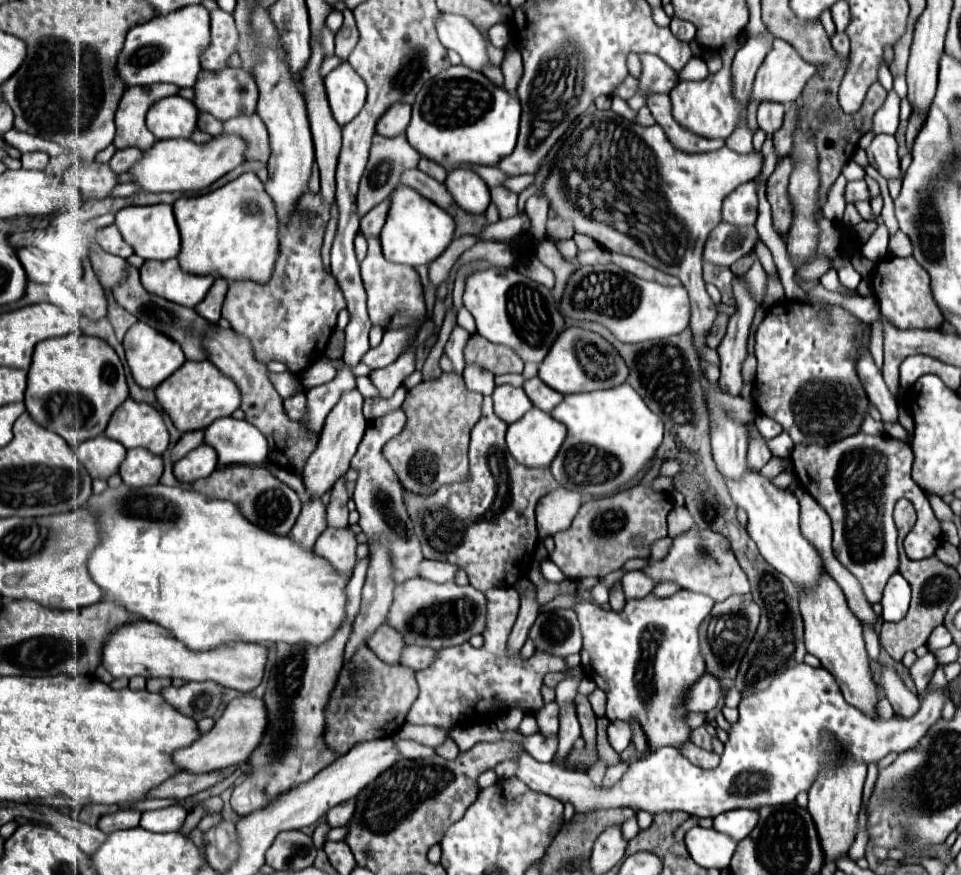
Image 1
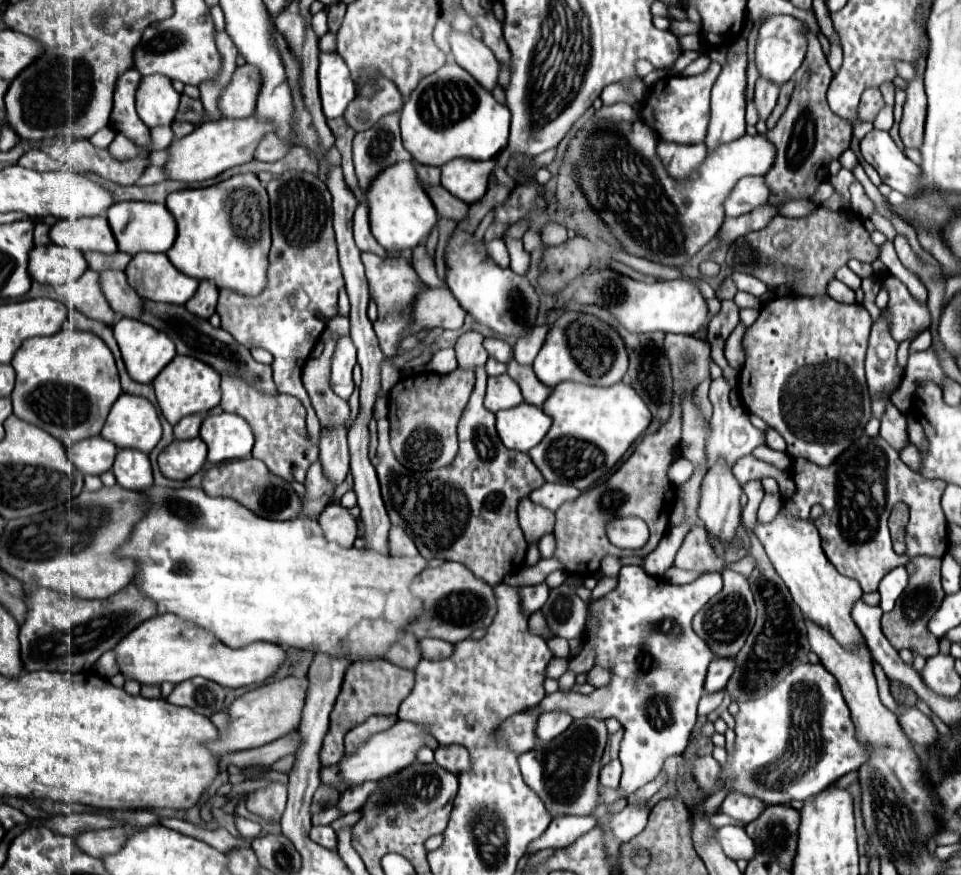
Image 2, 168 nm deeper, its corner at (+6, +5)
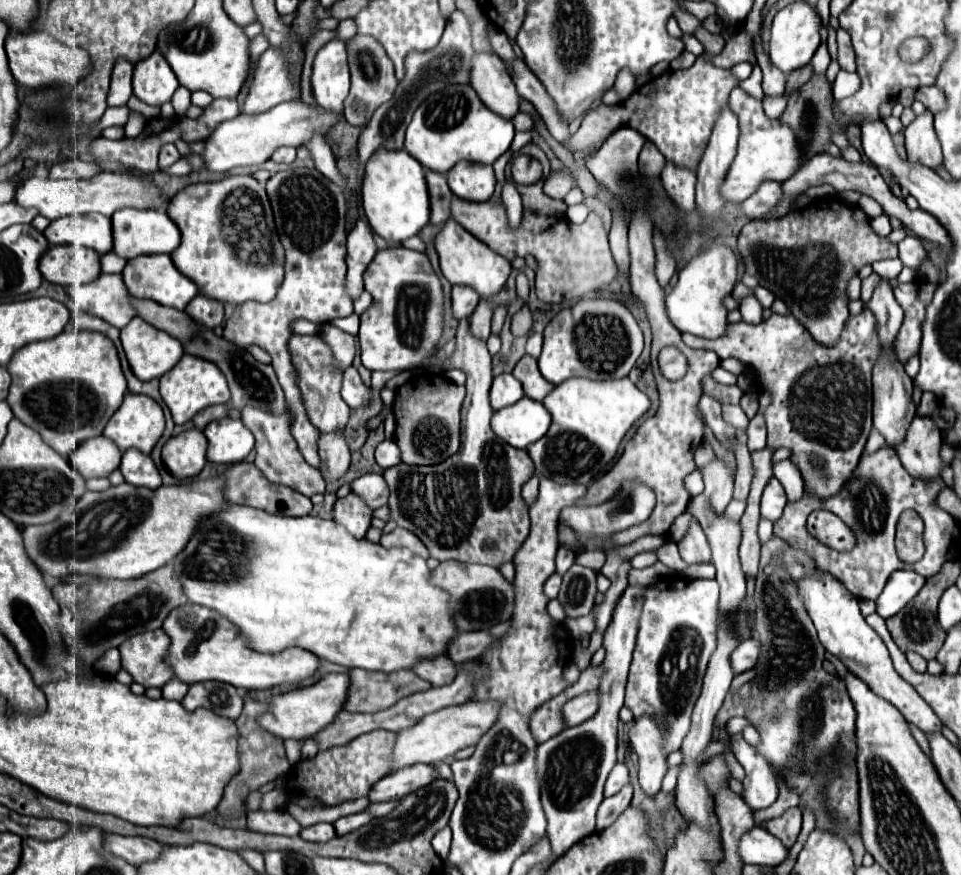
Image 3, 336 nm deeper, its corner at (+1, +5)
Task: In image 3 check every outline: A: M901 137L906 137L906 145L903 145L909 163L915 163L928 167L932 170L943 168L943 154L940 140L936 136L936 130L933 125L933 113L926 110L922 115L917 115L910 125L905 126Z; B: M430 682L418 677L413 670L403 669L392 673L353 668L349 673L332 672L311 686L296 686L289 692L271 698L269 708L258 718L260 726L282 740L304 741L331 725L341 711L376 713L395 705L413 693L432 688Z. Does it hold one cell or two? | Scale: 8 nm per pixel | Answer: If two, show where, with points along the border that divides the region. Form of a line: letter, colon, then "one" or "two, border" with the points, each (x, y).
A: one
B: two, border (349, 673), (350, 683), (344, 709)

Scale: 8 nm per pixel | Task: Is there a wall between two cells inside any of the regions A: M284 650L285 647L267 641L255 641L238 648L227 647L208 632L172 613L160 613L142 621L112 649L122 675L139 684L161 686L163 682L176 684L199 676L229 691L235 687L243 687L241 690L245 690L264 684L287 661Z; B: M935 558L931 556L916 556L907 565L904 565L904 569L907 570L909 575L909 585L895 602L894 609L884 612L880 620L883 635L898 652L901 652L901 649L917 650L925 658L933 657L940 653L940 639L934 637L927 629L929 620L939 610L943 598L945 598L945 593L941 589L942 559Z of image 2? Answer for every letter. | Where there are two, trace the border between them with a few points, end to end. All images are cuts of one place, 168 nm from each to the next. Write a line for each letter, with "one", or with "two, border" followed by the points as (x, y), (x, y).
A: one
B: one

